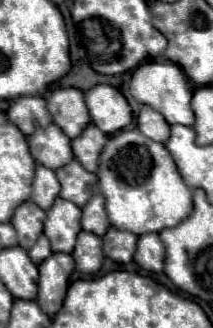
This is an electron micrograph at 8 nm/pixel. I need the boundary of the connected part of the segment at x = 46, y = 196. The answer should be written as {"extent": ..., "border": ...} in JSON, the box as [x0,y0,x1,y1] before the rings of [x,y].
{"extent":[30,165,60,211],"border":[[[38,165],[30,199],[46,211],[46,209],[50,209],[50,205],[54,203],[58,193],[60,193],[60,181],[56,179],[56,173],[44,165]]]}

